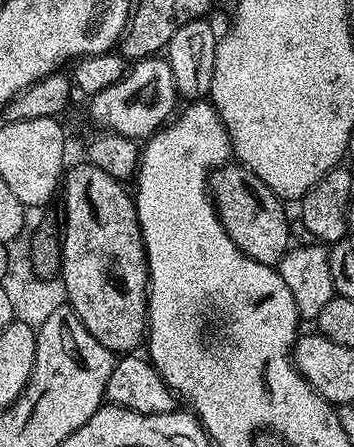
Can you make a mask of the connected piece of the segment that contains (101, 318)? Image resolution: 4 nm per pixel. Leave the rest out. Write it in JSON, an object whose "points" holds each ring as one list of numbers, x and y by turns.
{"points":[[89,162,72,168,69,167,64,174,62,180,62,198,64,194,64,226,62,222,62,233,60,234,60,273,59,281,64,281,64,294,67,305,71,306,72,311,78,316,78,320,82,320,82,324,86,324,86,328,90,332,90,336,94,336,94,340,98,340,108,350,113,352,132,352,137,349,136,345,143,343,146,338,146,303,148,301,148,267,144,257,144,241,141,236,141,226,138,224,137,210,135,199,119,179,109,176]]}

